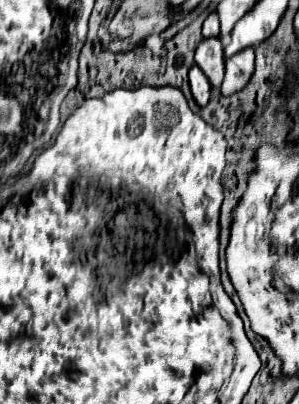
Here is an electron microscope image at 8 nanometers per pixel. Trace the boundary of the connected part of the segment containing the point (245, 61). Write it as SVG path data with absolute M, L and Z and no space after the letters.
M247 47L247 51L239 51L239 55L233 55L225 61L225 79L221 85L221 93L225 97L241 91L247 85L247 75L253 75L255 55L253 49Z

